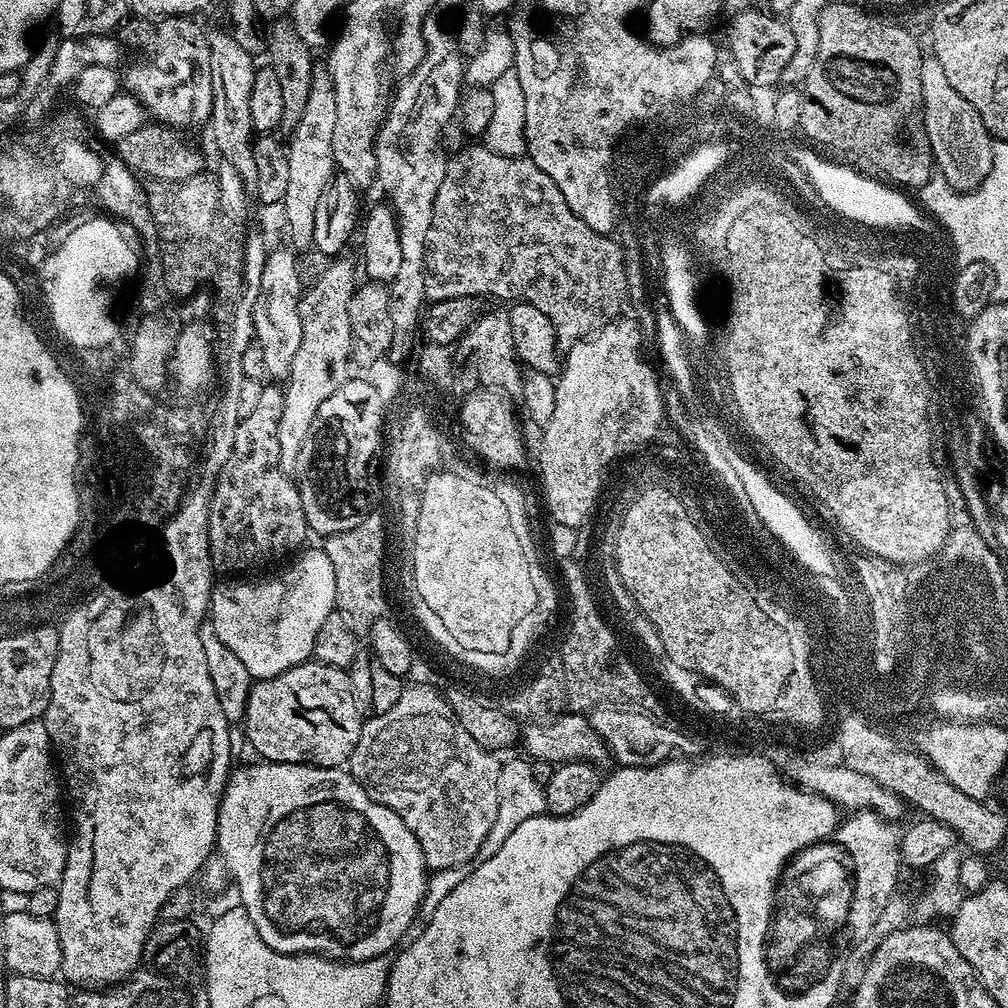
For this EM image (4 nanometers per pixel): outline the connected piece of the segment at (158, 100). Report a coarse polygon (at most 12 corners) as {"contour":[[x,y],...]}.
{"contour":[[187,16],[128,18],[140,55],[122,84],[153,121],[207,125],[207,31]]}

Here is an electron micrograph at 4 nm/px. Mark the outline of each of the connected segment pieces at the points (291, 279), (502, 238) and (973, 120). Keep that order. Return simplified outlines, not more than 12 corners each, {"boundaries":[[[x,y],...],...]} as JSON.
{"boundaries":[[[273,247],[252,305],[254,343],[273,381],[302,342],[300,264]],[[527,155],[449,159],[429,301],[542,310],[596,232]],[[922,62],[926,134],[939,175],[973,192],[992,169],[994,138]]]}

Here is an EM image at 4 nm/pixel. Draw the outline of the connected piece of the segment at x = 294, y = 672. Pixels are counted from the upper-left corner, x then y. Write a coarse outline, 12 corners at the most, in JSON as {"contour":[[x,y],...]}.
{"contour":[[343,668],[252,685],[261,761],[347,765],[362,717]]}

